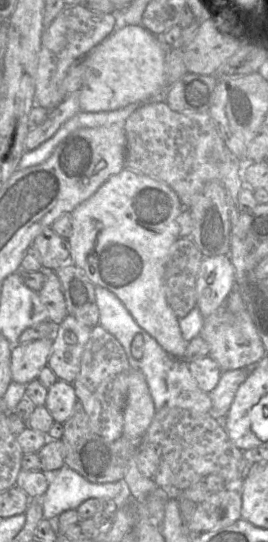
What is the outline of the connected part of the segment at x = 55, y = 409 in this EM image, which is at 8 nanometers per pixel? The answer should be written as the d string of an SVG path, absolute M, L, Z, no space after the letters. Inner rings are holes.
M58 379L48 388L45 407L54 421L64 423L72 415L78 398L72 383Z

